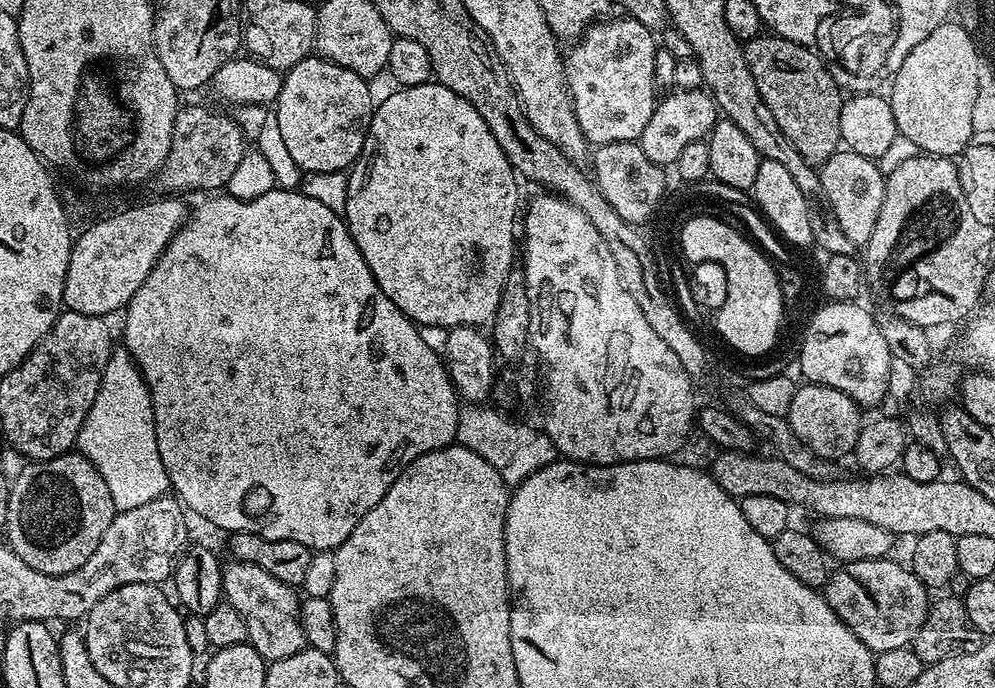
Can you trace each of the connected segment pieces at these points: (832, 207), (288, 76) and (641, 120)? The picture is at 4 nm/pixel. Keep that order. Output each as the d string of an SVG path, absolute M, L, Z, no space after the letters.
M837 150L826 163L819 165L818 171L824 191L823 203L837 220L843 234L856 246L867 244L870 234L874 234L878 214L882 214L886 176L881 172L879 163L862 154Z
M319 54L307 56L283 73L283 78L282 90L278 94L274 109L287 151L294 158L301 173L344 172L351 169L364 148L368 127L372 121L374 99L372 100L372 92L368 89L369 81L354 74L354 70L346 70L346 66L338 66Z
M605 18L589 26L566 52L568 90L573 98L574 114L582 134L592 146L639 141L658 103L654 74L657 37L636 20L612 19Z

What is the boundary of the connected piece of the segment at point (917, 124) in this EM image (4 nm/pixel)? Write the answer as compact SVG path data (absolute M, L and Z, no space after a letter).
M938 26L910 50L890 81L897 133L910 138L921 153L956 158L970 142L974 100L978 96L974 45L962 26Z

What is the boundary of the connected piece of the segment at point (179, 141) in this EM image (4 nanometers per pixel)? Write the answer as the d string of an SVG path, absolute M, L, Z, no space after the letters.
M192 104L189 108L181 107L174 122L172 149L160 167L158 179L168 194L196 192L199 188L224 190L227 189L238 162L242 162L245 151L245 136L231 115L219 116L200 104Z

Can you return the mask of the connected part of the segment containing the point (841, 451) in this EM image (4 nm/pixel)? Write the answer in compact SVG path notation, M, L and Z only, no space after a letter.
M801 383L794 394L794 402L790 402L790 410L786 417L790 430L802 438L802 442L815 456L835 462L843 456L851 457L856 450L860 437L862 419L861 405L855 404L842 390L834 390L825 384Z

